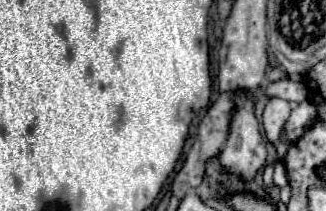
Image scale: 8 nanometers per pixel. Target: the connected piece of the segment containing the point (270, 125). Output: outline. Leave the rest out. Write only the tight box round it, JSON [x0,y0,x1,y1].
[262,97,292,159]

